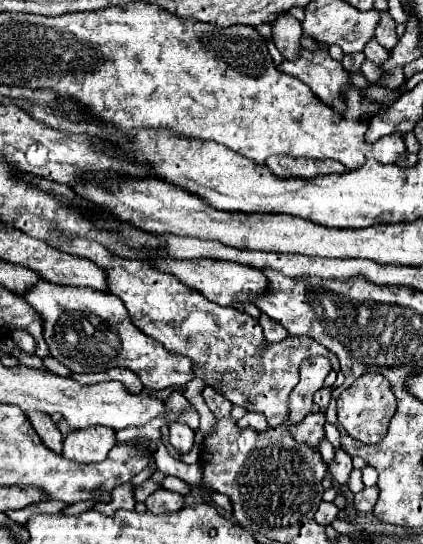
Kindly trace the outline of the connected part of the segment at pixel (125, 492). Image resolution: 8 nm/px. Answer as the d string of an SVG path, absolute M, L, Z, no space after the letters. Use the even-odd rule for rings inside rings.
M124 483L112 491L112 501L110 503L98 503L96 509L100 513L116 513L118 509L134 509L134 487L132 483Z

